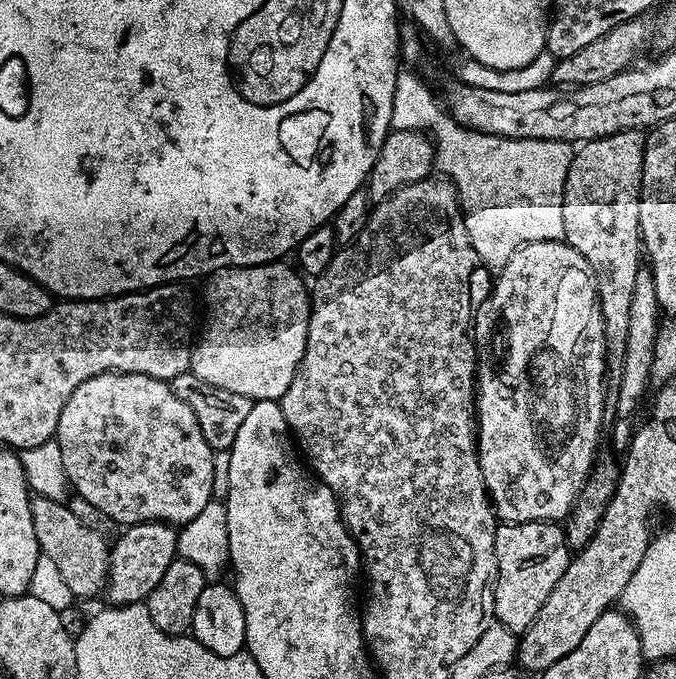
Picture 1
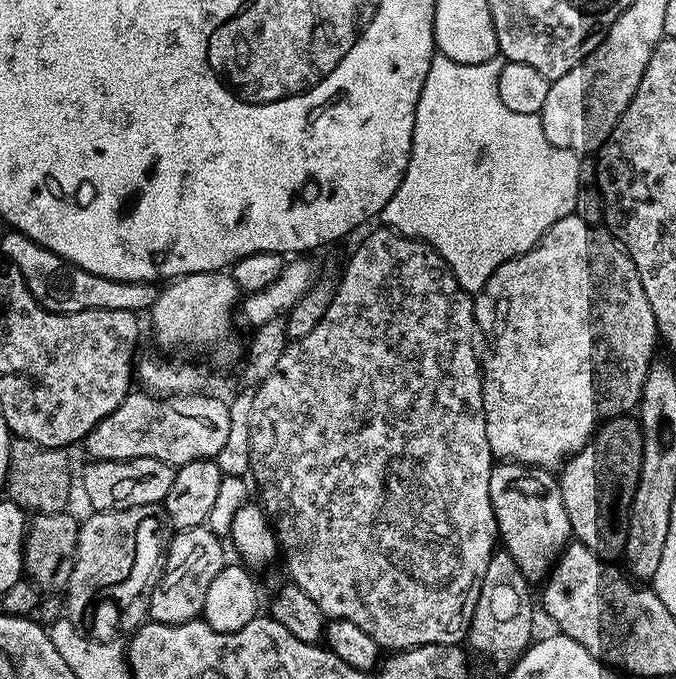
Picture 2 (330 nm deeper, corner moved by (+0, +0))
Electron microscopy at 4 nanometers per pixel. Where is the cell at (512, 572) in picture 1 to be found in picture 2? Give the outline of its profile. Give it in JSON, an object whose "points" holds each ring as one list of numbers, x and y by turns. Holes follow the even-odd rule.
{"points":[[511,462,497,463,490,474,490,502,503,551,518,562,518,570,522,570,528,581,543,581,573,539,557,477,547,468,531,468,529,464]]}

